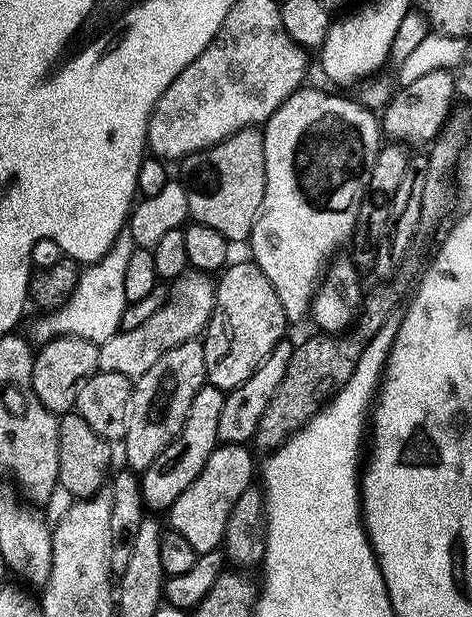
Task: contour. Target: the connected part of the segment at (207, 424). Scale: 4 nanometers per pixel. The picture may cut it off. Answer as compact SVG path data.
M208 382L199 390L199 394L195 394L195 402L191 402L191 410L187 410L187 422L183 430L173 439L171 446L167 446L167 450L163 450L163 454L159 454L159 458L155 458L155 462L151 462L151 466L140 473L141 499L144 500L146 509L168 510L175 498L179 498L179 494L183 494L183 490L187 490L187 486L199 478L203 462L211 458L219 443L219 414L223 411L224 401L225 393Z

